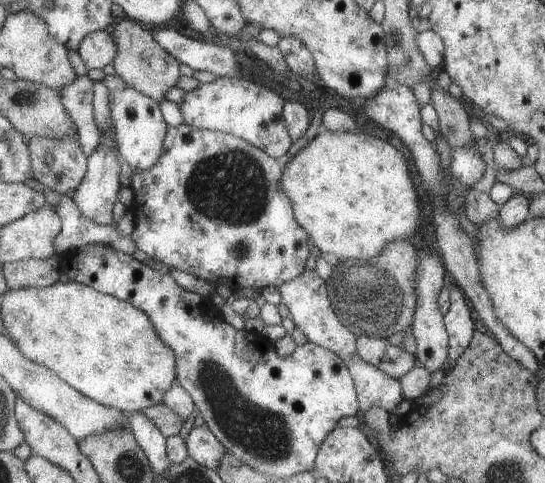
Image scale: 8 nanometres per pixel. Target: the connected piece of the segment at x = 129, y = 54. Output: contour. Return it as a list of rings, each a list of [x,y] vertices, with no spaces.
[[[124,16],[112,31],[116,45],[118,45],[118,56],[113,61],[113,66],[117,71],[117,75],[126,81],[126,85],[144,93],[152,99],[161,102],[166,93],[178,85],[180,77],[182,77],[182,65],[174,55],[168,53],[156,38],[151,28],[140,24],[134,19]]]

